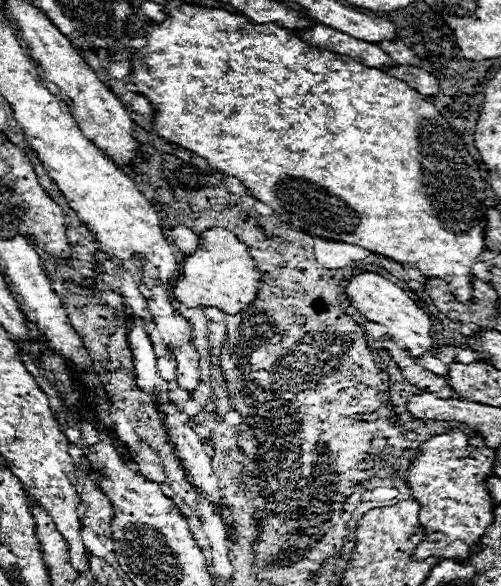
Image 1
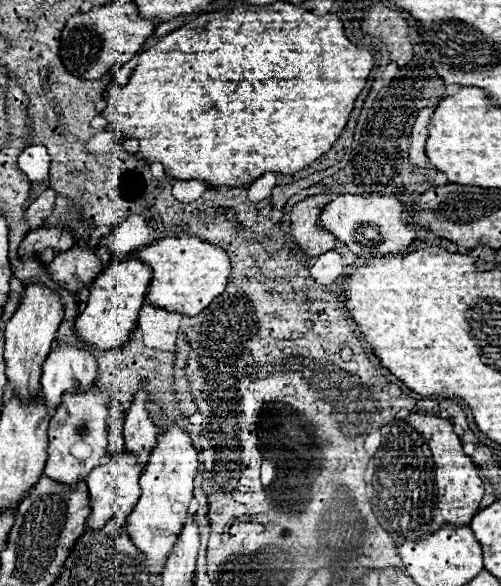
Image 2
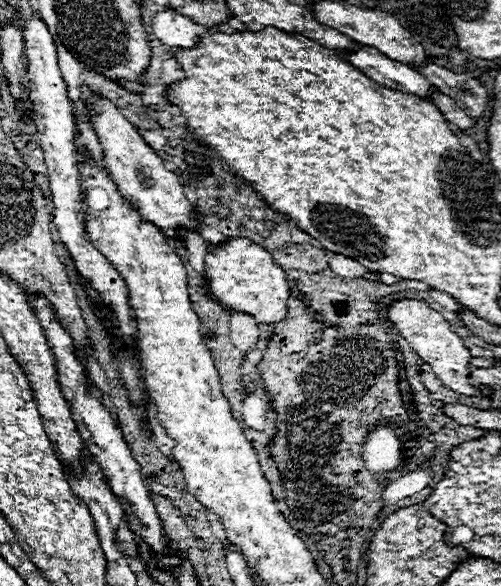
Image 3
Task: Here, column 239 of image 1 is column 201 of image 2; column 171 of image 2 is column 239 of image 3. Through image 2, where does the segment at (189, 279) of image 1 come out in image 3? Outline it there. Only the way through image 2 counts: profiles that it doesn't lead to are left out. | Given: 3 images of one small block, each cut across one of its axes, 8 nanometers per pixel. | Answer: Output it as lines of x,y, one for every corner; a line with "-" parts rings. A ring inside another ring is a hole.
232,238
222,246
214,248
206,256
206,276
210,284
210,294
226,308
254,316
262,324
274,324
286,318
290,286
286,282
284,270
274,262
274,258
258,244
248,238

